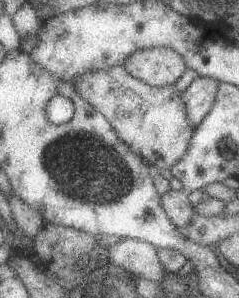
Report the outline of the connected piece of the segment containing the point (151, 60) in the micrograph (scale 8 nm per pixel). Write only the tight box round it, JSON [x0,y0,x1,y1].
[126,47,190,87]

